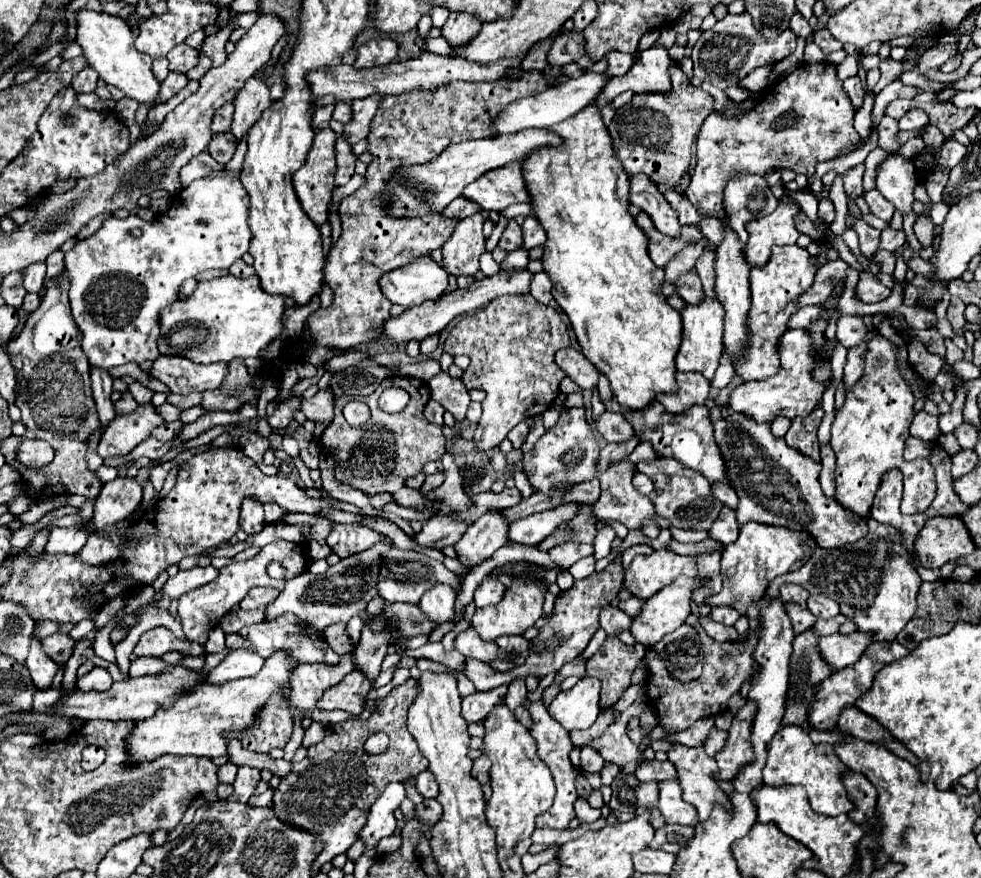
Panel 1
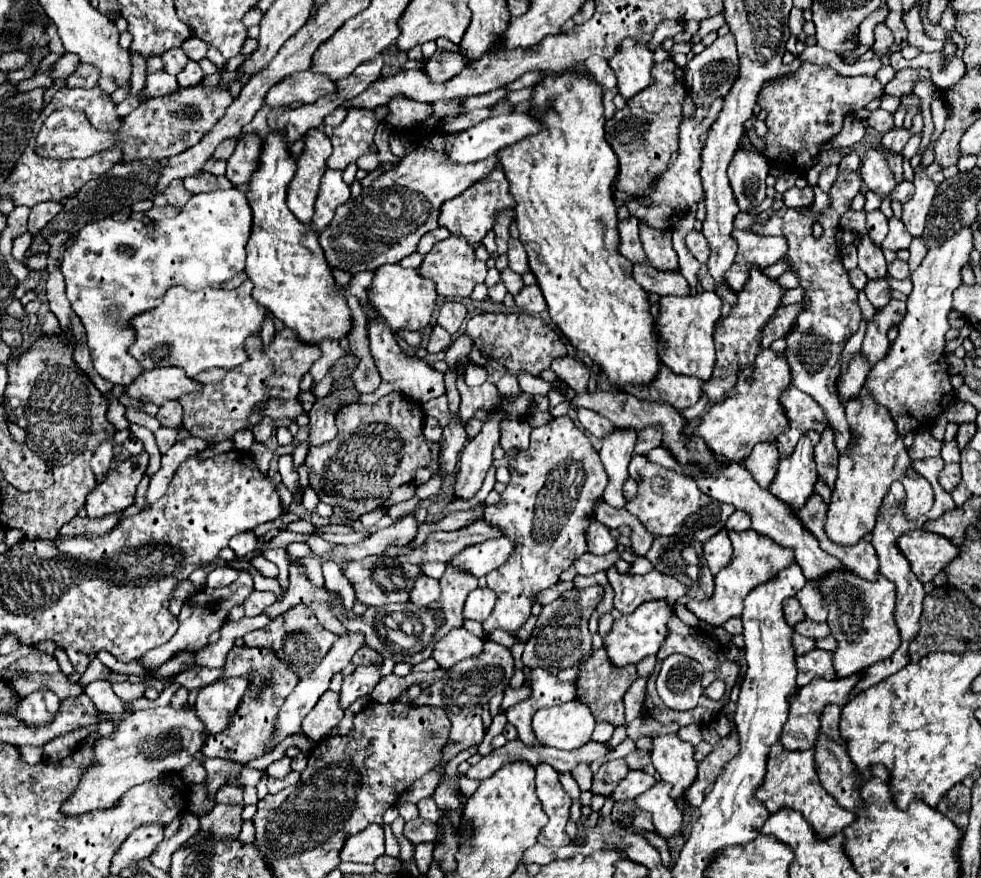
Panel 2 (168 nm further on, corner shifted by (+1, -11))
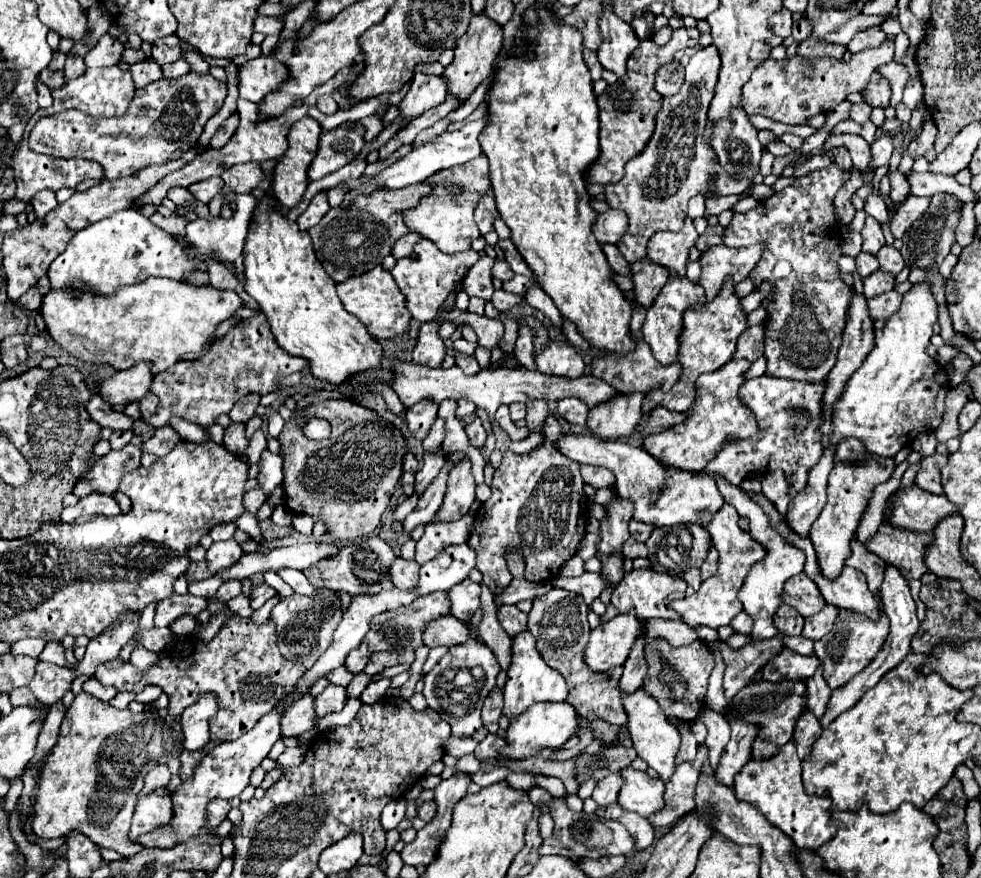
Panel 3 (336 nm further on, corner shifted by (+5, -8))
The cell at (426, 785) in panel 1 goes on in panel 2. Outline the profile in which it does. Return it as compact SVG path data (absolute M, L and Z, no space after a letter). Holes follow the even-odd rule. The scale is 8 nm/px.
M424 798L418 802L418 810L420 810L420 816L430 820L430 822L438 822L440 816L442 816L442 810L434 804L432 798Z

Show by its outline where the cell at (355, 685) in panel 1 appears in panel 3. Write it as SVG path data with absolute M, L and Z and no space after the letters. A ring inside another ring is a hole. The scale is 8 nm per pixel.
M306 695L294 705L290 705L284 715L280 717L280 735L284 737L296 737L308 729L312 729L316 723L314 713L314 697Z

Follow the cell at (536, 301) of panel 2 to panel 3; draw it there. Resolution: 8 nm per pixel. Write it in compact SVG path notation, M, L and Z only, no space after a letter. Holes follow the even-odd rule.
M494 291L492 299L490 299L494 309L500 313L508 313L512 307L520 305L522 301L524 301L522 295L514 295L514 293L506 293L506 291Z

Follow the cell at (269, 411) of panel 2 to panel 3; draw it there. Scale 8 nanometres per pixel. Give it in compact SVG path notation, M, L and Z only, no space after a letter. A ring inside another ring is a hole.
M250 393L250 395L242 397L242 399L232 407L232 411L228 413L228 417L230 417L232 421L236 421L236 423L248 423L250 417L254 415L256 407L258 407L258 399L260 399L258 393Z

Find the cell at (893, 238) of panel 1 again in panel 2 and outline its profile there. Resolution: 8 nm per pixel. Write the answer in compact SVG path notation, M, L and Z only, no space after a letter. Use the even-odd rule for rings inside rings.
M890 218L890 232L886 236L886 240L882 242L882 250L904 250L910 246L910 234L904 228L904 224L896 218Z

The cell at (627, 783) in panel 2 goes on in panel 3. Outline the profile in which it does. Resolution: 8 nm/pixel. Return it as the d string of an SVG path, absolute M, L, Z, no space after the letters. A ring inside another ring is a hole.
M618 773L608 775L606 779L598 781L596 785L598 785L598 787L594 789L592 799L594 799L600 807L606 807L606 805L616 803L616 799L618 799L618 791L620 791L620 787L622 787L622 779L620 779Z

